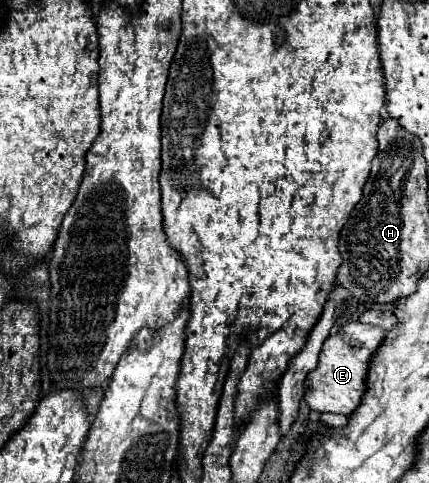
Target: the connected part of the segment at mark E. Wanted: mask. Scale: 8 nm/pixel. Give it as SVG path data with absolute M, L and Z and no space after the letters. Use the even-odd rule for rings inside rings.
M345 321L341 327L333 329L331 337L323 343L317 367L305 379L305 403L319 413L341 413L349 417L367 393L369 365L385 335L385 329L363 325L359 321Z

